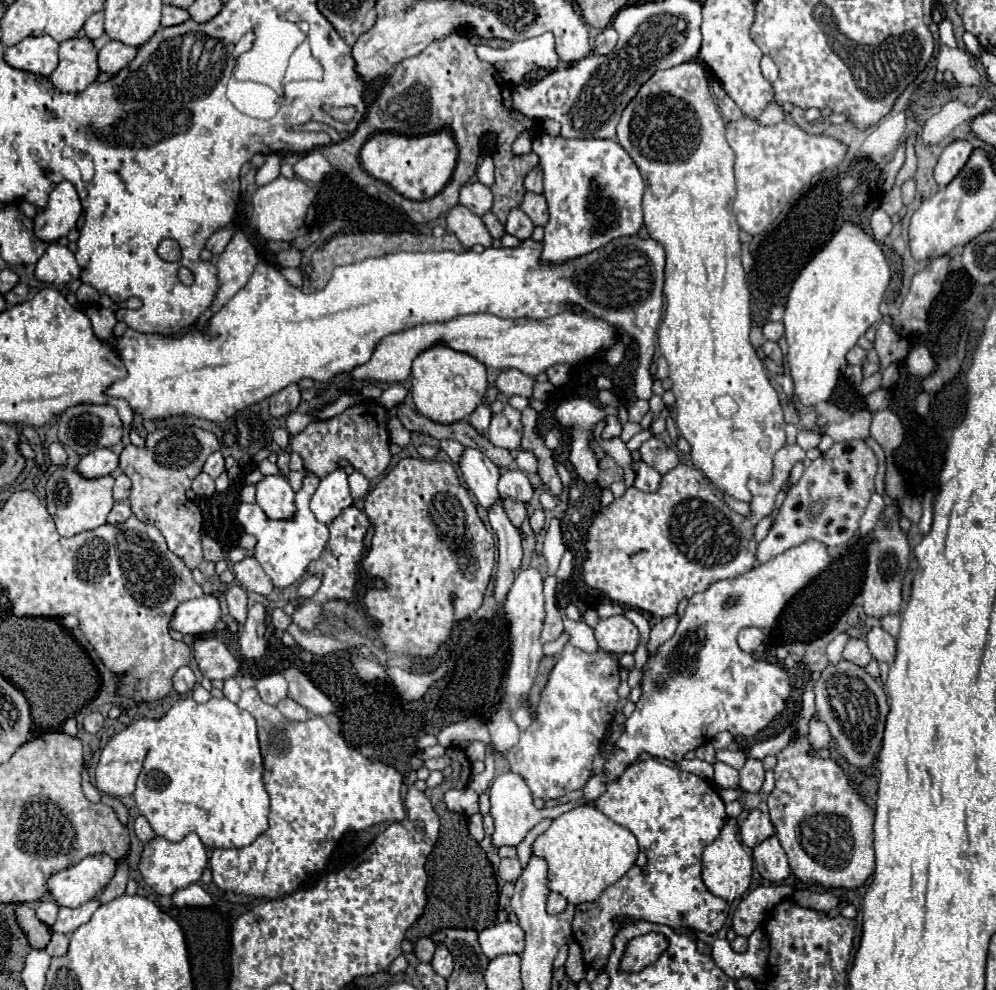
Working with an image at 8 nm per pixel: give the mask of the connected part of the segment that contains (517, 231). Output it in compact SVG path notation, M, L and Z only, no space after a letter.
M512 208L508 214L508 222L506 222L506 232L516 236L518 240L526 240L534 230L532 220L520 210L520 208Z

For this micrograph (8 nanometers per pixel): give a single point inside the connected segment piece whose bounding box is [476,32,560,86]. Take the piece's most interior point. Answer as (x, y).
(512, 63)

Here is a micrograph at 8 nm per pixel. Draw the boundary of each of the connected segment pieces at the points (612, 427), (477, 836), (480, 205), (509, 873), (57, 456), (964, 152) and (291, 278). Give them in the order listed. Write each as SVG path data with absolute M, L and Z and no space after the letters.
M606 416L606 428L602 432L602 438L608 440L608 438L614 438L614 436L620 436L622 432L622 424L618 422L616 416Z
M472 814L468 818L468 832L474 840L482 840L484 838L484 830L482 830L482 816L480 814Z
M470 182L460 188L460 204L482 216L492 208L492 190L480 182Z
M504 858L500 862L500 878L504 882L512 882L514 884L520 878L520 872L522 872L522 866L520 866L520 862L516 858Z
M60 442L48 446L48 456L50 456L50 460L52 460L56 466L64 466L64 464L66 464L66 450L64 450L64 446L62 446Z
M954 140L942 150L938 164L934 168L934 178L940 188L944 188L954 180L960 168L968 162L970 154L972 154L972 144L968 140Z
M282 268L282 276L296 288L302 288L302 272L298 268Z

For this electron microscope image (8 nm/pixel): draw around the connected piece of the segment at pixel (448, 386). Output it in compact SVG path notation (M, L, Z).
M436 344L420 352L412 364L412 398L418 412L434 422L452 424L470 416L486 394L486 366L466 352Z

